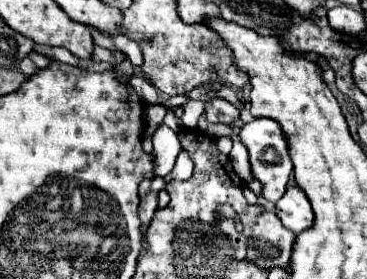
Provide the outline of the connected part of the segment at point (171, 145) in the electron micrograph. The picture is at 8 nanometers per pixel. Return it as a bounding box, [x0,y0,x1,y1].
[152,125,180,177]

